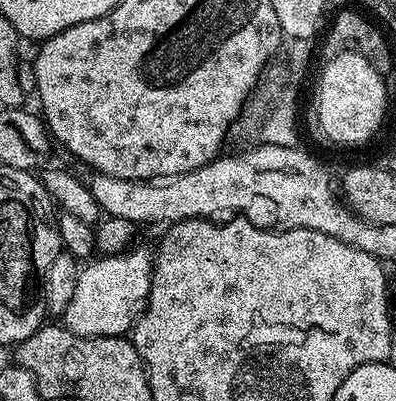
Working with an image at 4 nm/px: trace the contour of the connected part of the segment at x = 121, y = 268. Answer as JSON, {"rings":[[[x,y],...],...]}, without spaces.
{"rings":[[[141,244],[120,254],[98,256],[87,261],[78,271],[76,292],[72,292],[72,300],[68,300],[64,315],[66,329],[85,338],[117,338],[125,335],[146,308],[153,271],[151,251],[146,251]]]}

